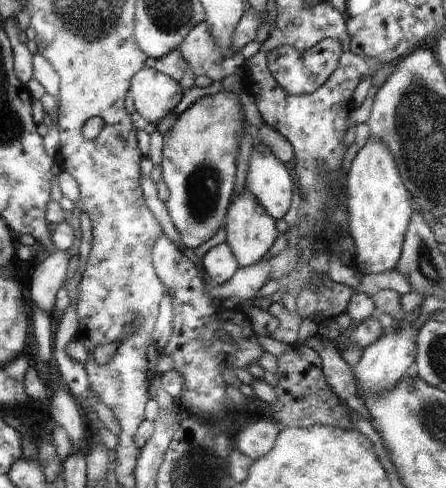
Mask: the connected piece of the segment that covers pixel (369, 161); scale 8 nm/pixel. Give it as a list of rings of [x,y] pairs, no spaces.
[[[370,141],[352,160],[347,175],[349,234],[355,247],[354,267],[362,274],[391,272],[401,261],[411,218],[411,193],[399,175],[391,149],[381,141]]]

